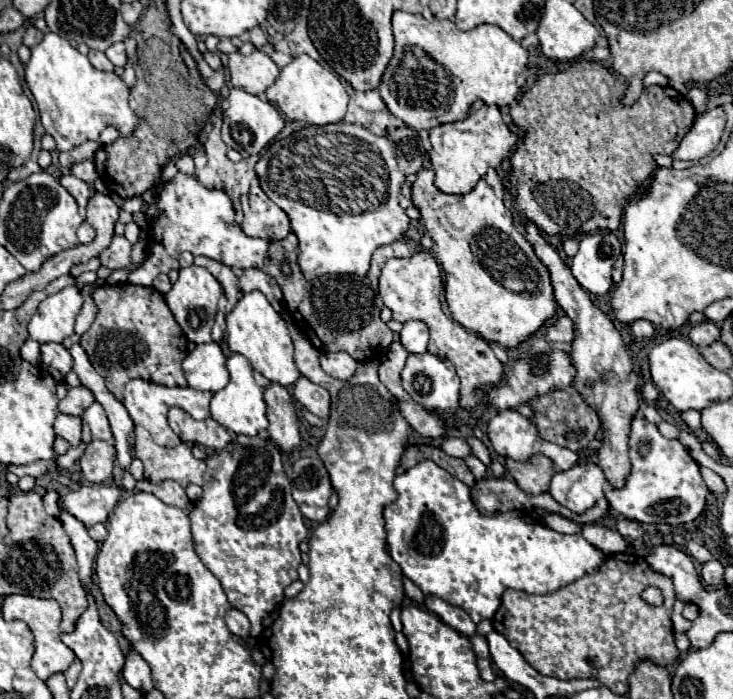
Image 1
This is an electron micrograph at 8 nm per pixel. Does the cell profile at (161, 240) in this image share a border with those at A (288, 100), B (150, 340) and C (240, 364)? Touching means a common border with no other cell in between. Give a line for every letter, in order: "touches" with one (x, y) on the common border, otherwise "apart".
A: apart
B: touches (139, 285)
C: apart

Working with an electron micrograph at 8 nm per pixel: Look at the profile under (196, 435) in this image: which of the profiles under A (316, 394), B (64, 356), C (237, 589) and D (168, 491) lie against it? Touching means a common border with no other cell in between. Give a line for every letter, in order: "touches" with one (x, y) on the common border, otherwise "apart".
A: apart
B: apart
C: touches (225, 448)
D: apart

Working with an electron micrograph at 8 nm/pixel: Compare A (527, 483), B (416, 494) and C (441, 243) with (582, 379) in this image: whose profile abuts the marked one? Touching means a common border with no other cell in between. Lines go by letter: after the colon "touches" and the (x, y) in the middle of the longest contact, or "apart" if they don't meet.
A: apart
B: apart
C: touches (544, 264)

